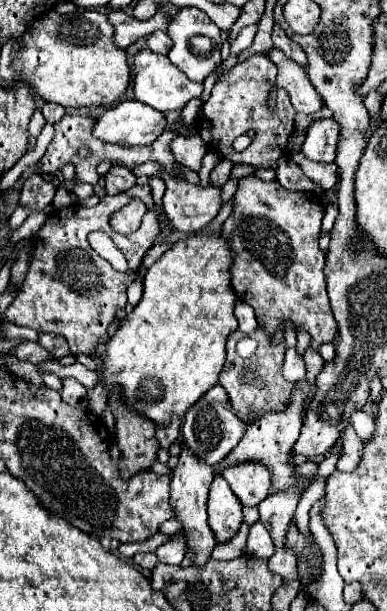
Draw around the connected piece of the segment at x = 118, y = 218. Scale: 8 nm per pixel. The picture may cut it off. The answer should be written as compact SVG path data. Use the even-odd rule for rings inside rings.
M131 198L131 202L127 206L123 206L111 214L111 218L109 218L111 230L115 230L117 234L131 234L139 228L143 214L145 214L145 204L139 198Z

